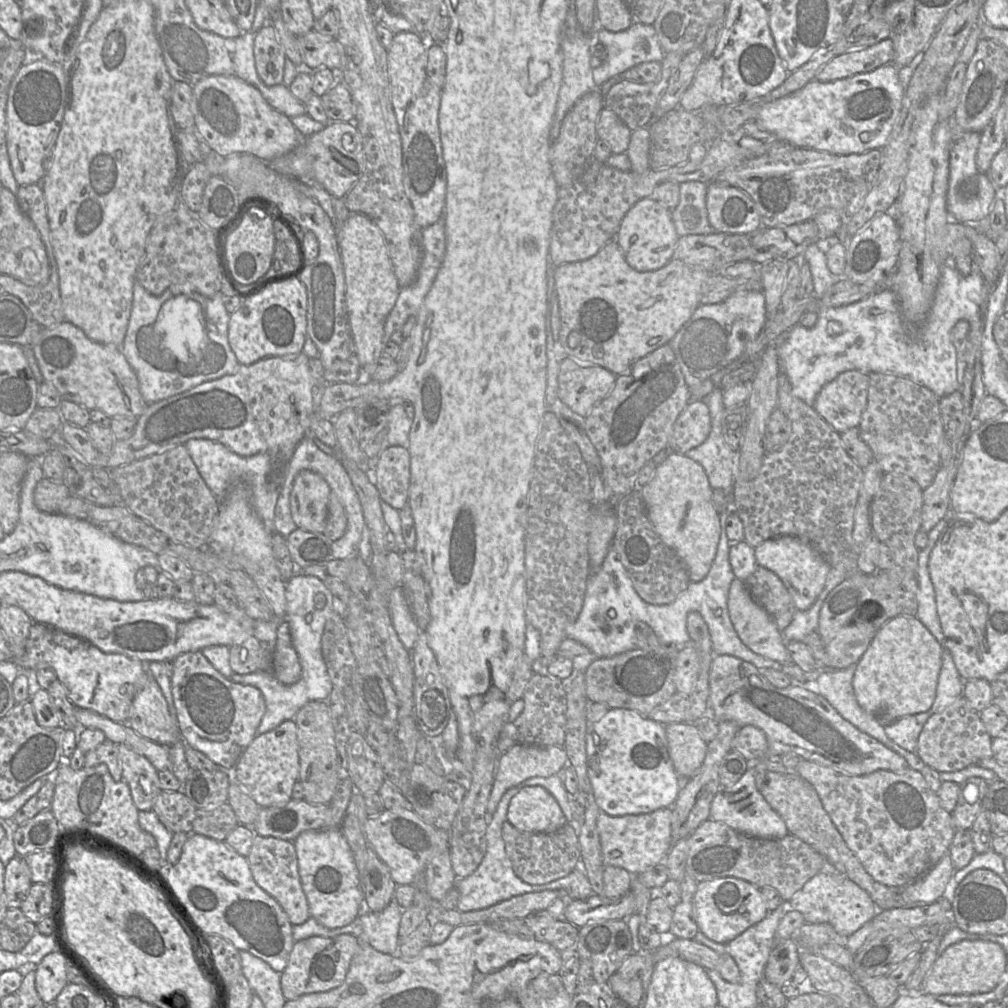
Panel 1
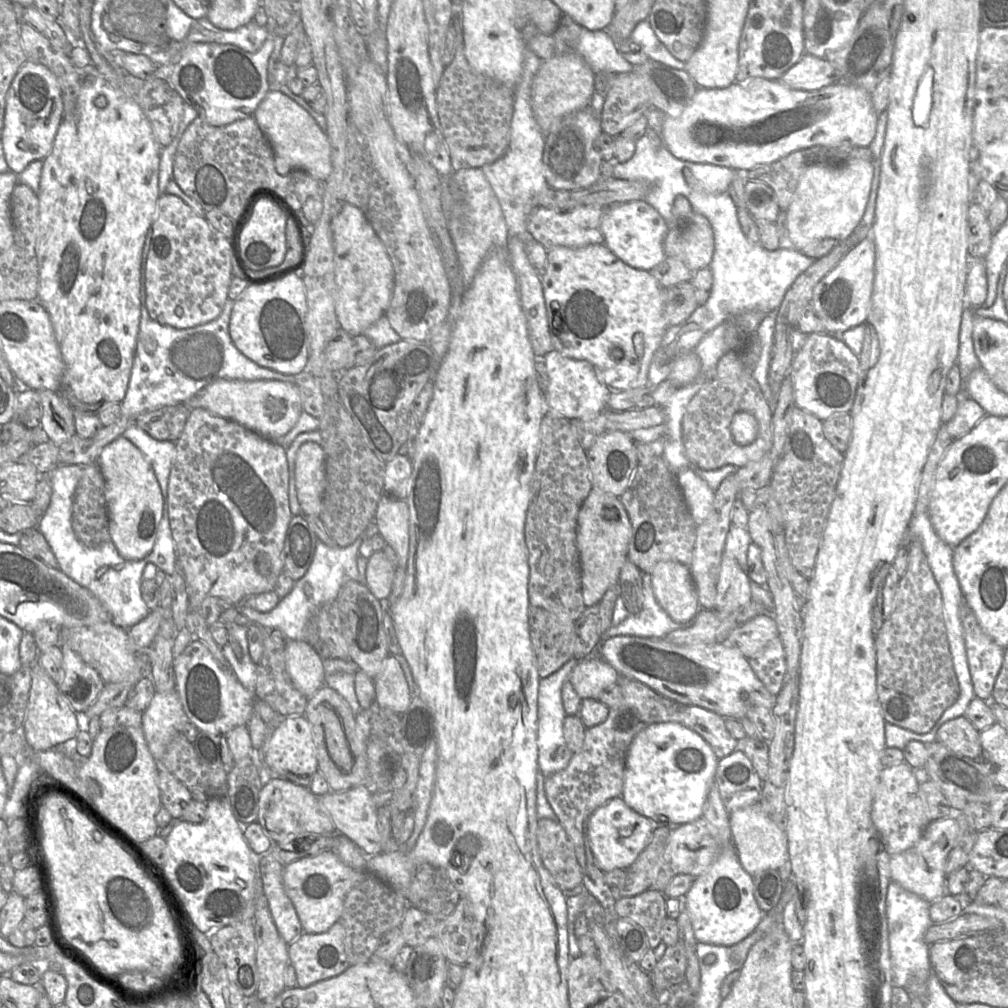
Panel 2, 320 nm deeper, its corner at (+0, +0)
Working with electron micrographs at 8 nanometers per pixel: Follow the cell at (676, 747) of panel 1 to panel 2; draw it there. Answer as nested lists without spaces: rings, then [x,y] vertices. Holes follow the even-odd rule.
[[[715,782],[711,785],[704,805],[702,818],[706,820],[712,828],[712,833],[719,844],[719,854],[710,868],[702,875],[696,877],[691,888],[685,896],[678,898],[684,899],[684,904],[691,920],[694,936],[698,942],[719,945],[732,946],[739,943],[749,936],[758,926],[763,917],[763,912],[758,907],[753,894],[753,878],[741,866],[729,826],[729,813],[726,811]]]

